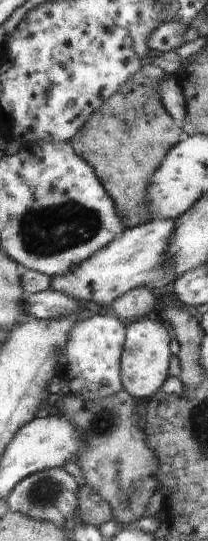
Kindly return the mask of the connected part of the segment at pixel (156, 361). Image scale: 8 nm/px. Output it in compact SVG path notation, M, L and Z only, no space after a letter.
M149 316L137 319L127 325L127 340L121 358L121 382L123 388L135 395L137 400L149 400L169 376L169 332Z

